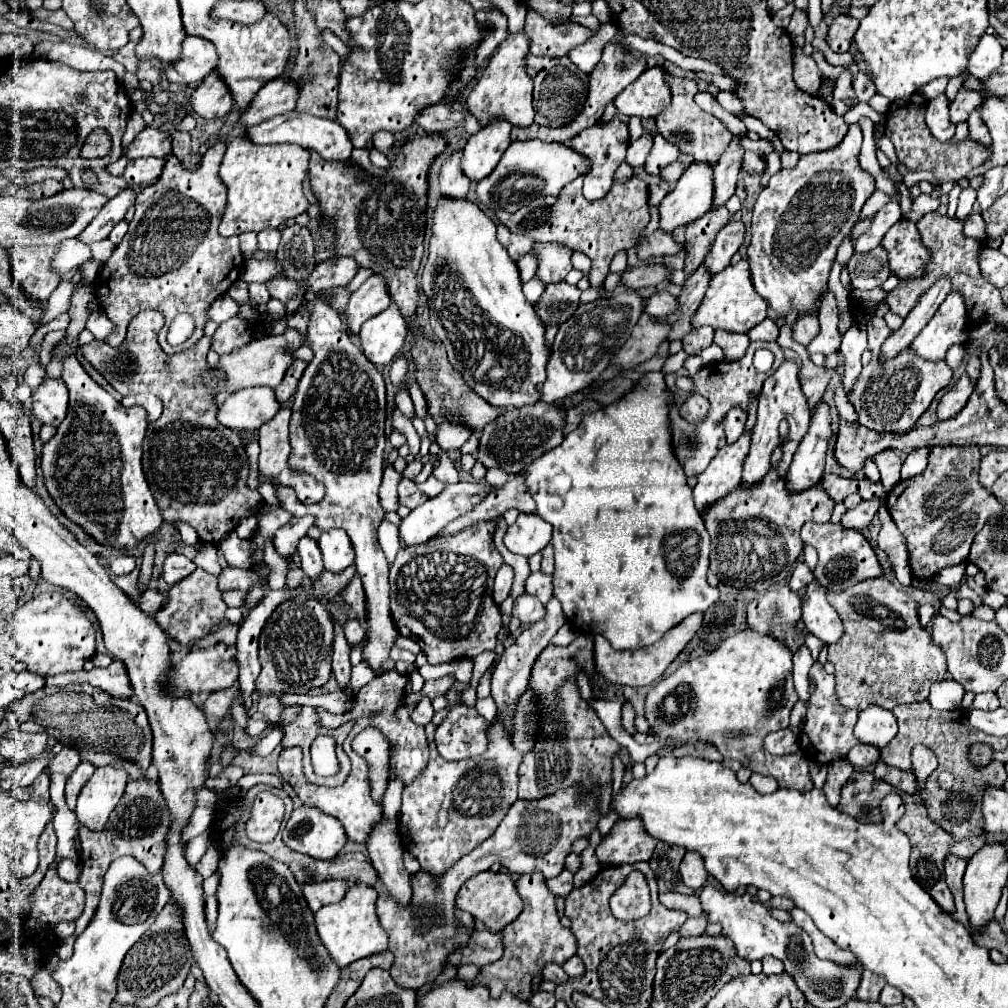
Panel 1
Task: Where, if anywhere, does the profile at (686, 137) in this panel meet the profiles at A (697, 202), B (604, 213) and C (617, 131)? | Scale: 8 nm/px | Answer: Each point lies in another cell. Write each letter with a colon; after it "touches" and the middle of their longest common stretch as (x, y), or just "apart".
A: touches (704, 162)
B: apart
C: apart

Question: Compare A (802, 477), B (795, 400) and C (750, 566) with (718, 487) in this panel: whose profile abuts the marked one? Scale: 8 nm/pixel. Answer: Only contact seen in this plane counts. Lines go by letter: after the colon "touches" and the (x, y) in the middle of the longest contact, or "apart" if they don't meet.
A: apart
B: touches (746, 456)
C: touches (721, 498)

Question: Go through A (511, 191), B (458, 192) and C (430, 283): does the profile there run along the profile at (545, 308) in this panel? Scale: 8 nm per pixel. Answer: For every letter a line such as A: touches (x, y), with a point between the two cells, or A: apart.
A: apart
B: apart
C: touches (538, 317)

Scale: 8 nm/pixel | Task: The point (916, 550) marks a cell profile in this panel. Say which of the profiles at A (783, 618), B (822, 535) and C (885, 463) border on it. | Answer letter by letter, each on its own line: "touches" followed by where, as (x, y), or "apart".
A: apart
B: apart
C: touches (894, 485)

